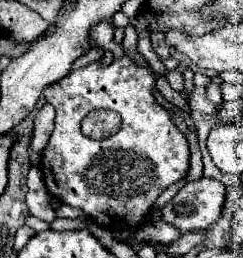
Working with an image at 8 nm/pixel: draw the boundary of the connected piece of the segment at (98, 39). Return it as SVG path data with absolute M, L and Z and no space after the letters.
M100 22L95 25L90 32L92 49L100 48L103 51L110 50L115 58L121 58L125 52L121 44L114 41L113 22Z

